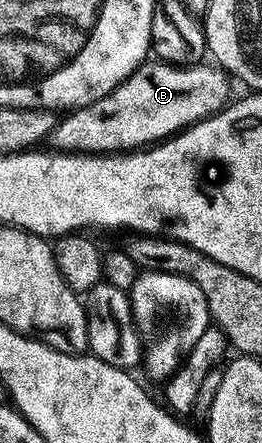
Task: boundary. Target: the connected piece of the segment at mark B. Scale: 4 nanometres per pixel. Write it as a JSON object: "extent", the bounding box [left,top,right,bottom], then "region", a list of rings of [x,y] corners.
{"extent":[49,62,229,154],"region":[[[144,62],[135,71],[121,80],[116,88],[105,98],[93,101],[92,104],[83,104],[74,110],[68,111],[67,116],[58,121],[49,133],[49,141],[56,153],[59,154],[119,154],[124,150],[139,150],[144,146],[162,142],[192,124],[206,120],[217,112],[223,111],[228,103],[227,80],[229,76],[224,69],[218,66],[199,68],[203,66],[172,66],[166,62]]]}

